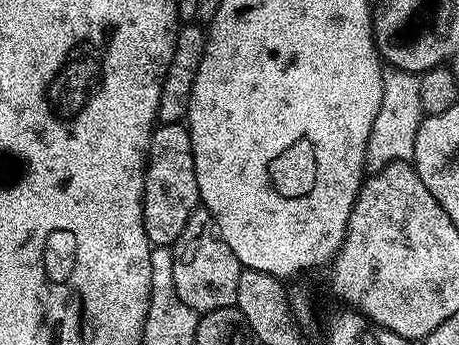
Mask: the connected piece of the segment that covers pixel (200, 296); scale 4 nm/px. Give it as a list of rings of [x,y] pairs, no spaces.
[[[204,208],[192,211],[184,231],[172,246],[174,266],[172,275],[176,279],[176,295],[188,303],[199,314],[211,313],[217,309],[229,309],[236,299],[236,283],[240,283],[243,267],[232,255],[232,247],[224,243],[216,219]]]

